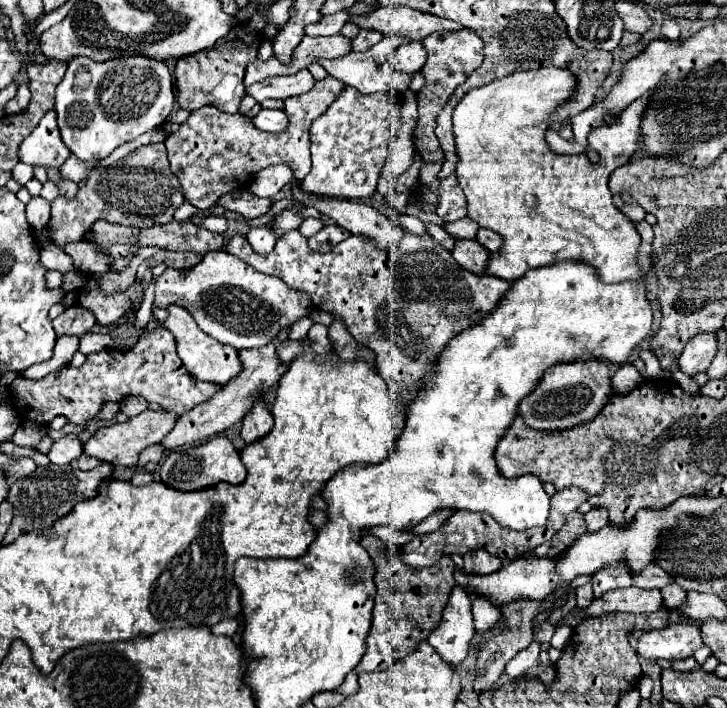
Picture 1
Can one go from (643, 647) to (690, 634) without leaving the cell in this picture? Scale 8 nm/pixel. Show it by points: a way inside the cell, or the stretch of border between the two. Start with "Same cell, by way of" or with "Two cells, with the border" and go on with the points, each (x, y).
Same cell, by way of (682, 641)

